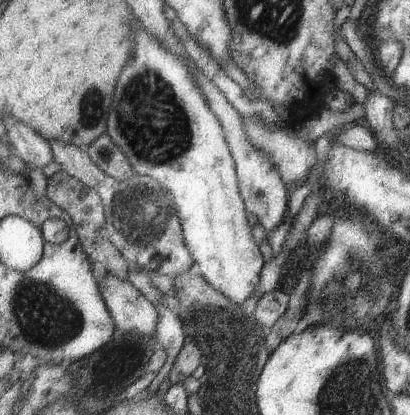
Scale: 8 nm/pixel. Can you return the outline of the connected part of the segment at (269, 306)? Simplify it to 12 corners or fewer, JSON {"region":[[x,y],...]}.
{"region":[[281,288],[264,293],[253,313],[268,331],[285,315],[289,292]]}

